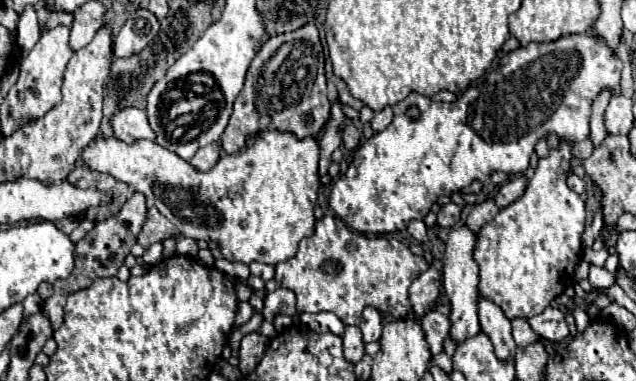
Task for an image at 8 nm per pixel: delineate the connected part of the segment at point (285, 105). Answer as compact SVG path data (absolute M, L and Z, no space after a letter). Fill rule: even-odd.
M307 23L291 33L269 37L255 59L249 65L245 87L235 99L233 113L221 145L225 153L237 153L245 147L247 139L259 131L293 133L297 139L317 137L323 125L329 121L331 103L325 91L325 61L319 31L313 23ZM321 57L321 67L319 67Z

